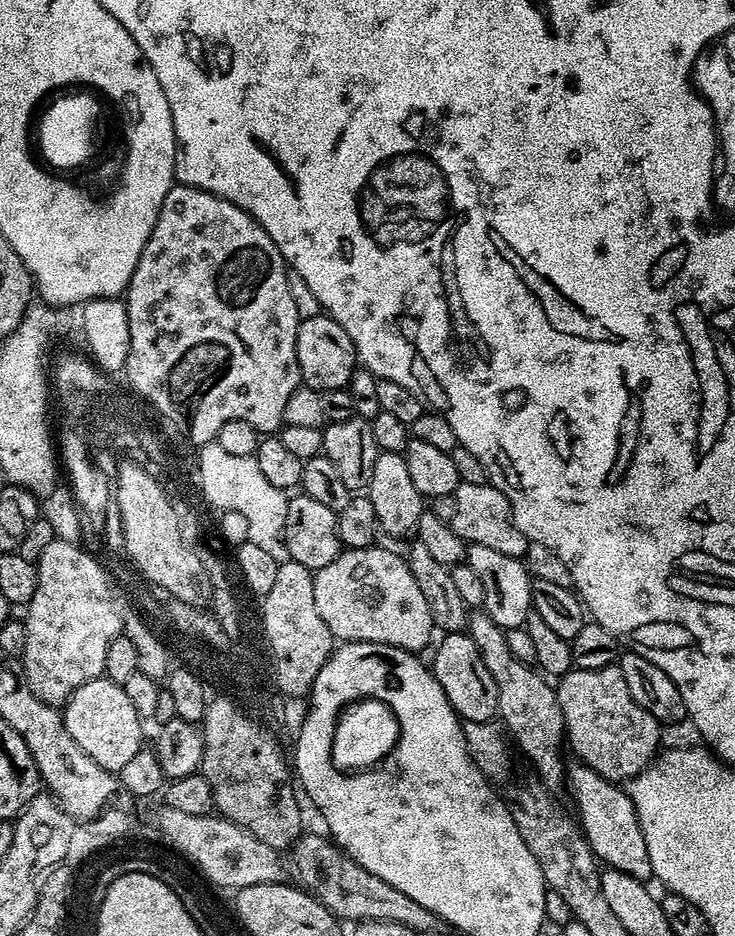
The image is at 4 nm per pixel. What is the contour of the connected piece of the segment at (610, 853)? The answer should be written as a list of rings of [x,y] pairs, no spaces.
[[[579,762],[567,769],[566,788],[568,792],[572,791],[572,800],[580,815],[578,827],[588,839],[597,861],[614,870],[622,870],[622,874],[630,874],[645,882],[651,881],[650,850],[627,791],[619,783],[602,778],[602,774],[590,770],[588,764]]]

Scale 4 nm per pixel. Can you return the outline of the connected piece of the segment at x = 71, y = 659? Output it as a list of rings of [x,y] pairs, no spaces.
[[[57,538],[42,550],[36,564],[36,573],[40,581],[34,598],[27,604],[24,629],[26,646],[22,663],[24,676],[32,693],[42,702],[53,706],[63,706],[88,680],[98,680],[105,675],[106,652],[110,642],[122,632],[122,612],[116,609],[112,601],[112,592],[108,589],[108,580],[104,577],[101,561],[89,559],[88,553],[79,543],[71,544],[68,540]]]

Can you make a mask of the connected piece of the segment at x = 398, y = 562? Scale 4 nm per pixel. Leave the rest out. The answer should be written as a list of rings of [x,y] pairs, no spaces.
[[[373,546],[371,548],[344,548],[330,566],[315,569],[314,606],[318,606],[318,614],[322,614],[322,622],[330,630],[333,638],[340,642],[378,642],[398,646],[407,652],[419,653],[428,643],[431,645],[434,625],[430,606],[423,597],[414,574],[408,568],[407,559],[388,548]]]

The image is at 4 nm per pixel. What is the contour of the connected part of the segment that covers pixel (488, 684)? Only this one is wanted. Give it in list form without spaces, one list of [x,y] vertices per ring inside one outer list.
[[[467,631],[449,632],[441,635],[439,640],[435,645],[436,653],[433,654],[432,660],[430,659],[430,667],[436,681],[442,686],[450,706],[461,721],[468,724],[489,723],[497,715],[498,686],[495,685],[490,670],[486,668],[478,646]]]

